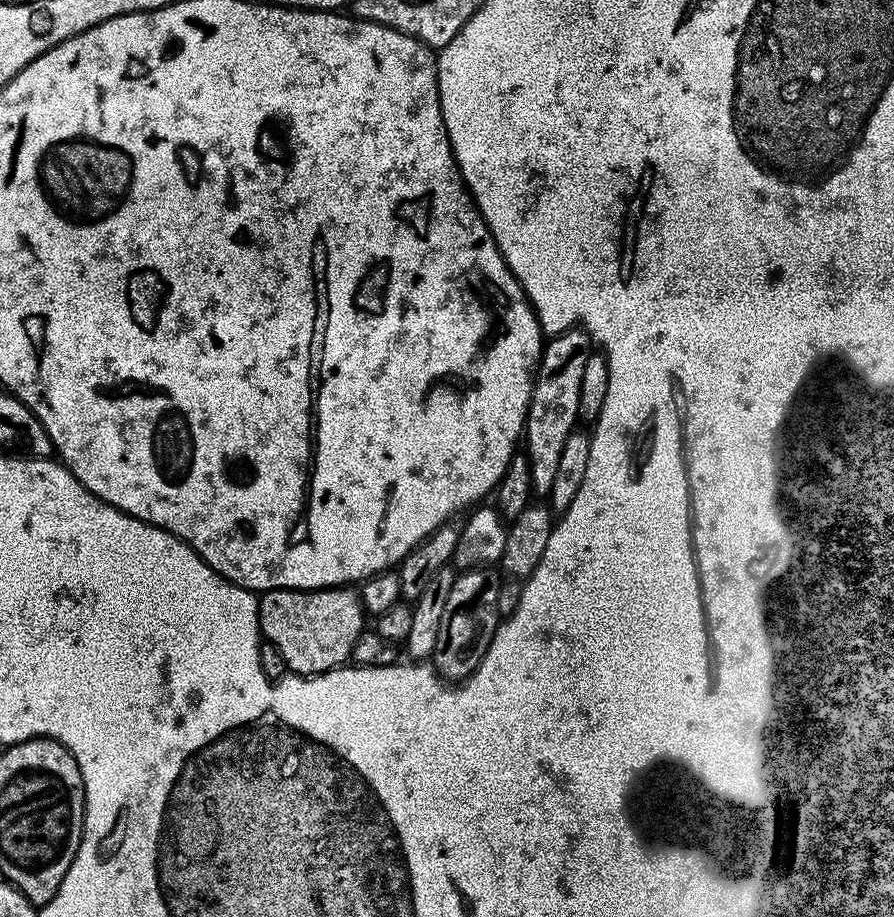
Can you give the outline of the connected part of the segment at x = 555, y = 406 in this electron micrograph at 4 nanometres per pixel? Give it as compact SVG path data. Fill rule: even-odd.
M578 327L551 337L543 345L522 437L523 443L528 443L526 455L530 462L532 491L537 497L547 498L550 494L562 450L566 447L566 438L570 438L570 434L577 431L576 420L581 419L582 374L586 370L586 358L590 358L593 351L592 339L584 333L583 328Z

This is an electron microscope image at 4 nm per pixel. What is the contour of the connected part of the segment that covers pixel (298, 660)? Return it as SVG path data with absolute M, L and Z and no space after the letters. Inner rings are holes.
M352 586L334 588L269 588L259 597L260 635L278 646L289 673L311 678L345 667L352 659L354 642L366 630L366 613L359 591Z

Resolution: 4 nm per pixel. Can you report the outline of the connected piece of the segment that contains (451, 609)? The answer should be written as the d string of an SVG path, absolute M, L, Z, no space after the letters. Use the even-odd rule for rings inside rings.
M484 566L461 571L450 590L446 611L442 613L442 627L438 630L438 646L434 646L434 654L430 658L445 681L467 680L482 662L486 650L490 650L490 642L502 619L498 610L498 594L502 580L492 572L495 571Z

